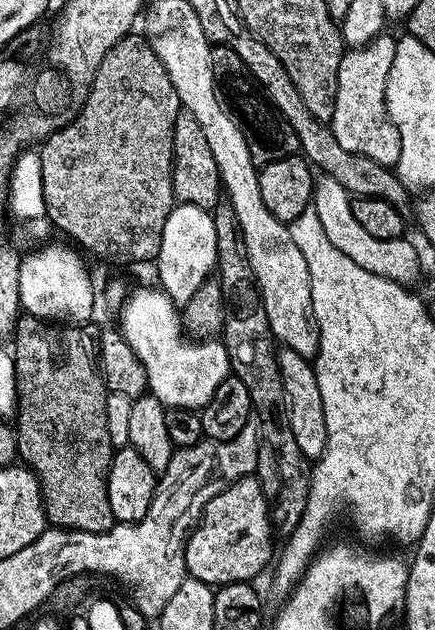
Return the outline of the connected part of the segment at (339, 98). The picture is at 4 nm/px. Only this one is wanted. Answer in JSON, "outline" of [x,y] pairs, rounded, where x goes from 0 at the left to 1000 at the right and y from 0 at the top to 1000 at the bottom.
{"outline":[[[871,56],[825,78],[798,76],[789,83],[772,132],[772,170],[754,195],[791,240],[809,240],[857,260],[862,256],[869,265],[913,263],[920,246],[920,214],[887,168],[887,133],[910,65],[887,57]]]}

